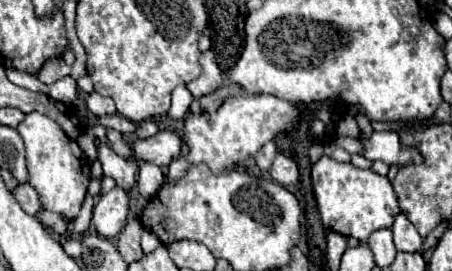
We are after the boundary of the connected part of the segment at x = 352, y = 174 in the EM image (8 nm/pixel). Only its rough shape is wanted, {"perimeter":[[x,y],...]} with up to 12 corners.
{"perimeter":[[322,156],[322,224],[360,242],[400,212],[390,180]]}

